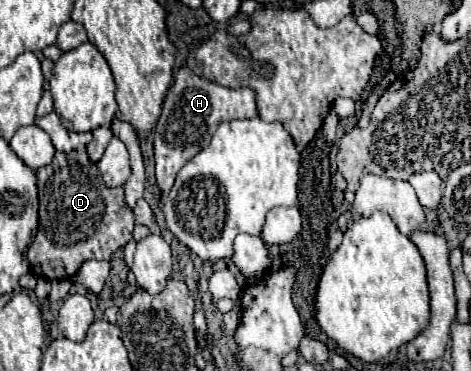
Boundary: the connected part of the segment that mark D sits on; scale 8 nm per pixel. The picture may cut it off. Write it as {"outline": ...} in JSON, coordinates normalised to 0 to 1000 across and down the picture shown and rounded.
{"outline":[[[155,404],[146,415],[117,410],[108,442],[79,458],[79,507],[83,507],[83,609],[100,636],[79,636],[62,663],[57,701],[66,733],[96,744],[100,755],[155,749],[176,706],[185,701],[231,701],[248,674],[257,674],[282,625],[282,571],[265,544],[261,507],[227,507],[210,480],[210,453],[185,420],[185,410]]]}

